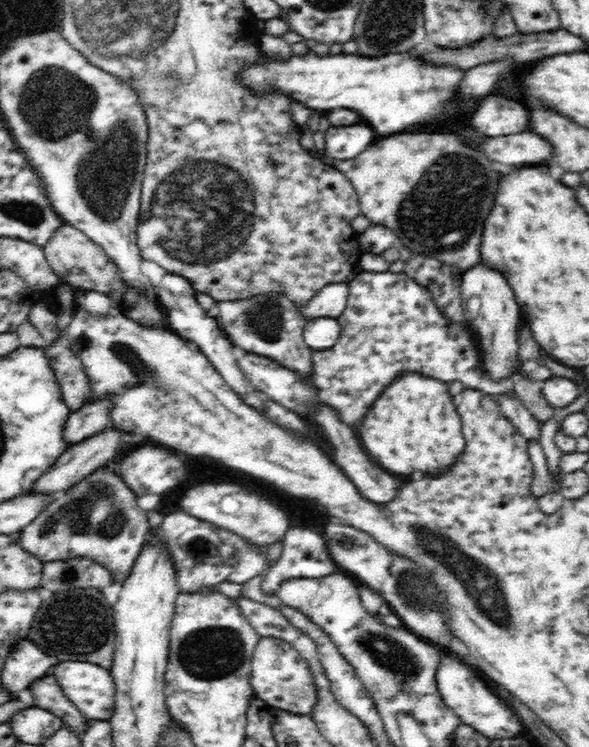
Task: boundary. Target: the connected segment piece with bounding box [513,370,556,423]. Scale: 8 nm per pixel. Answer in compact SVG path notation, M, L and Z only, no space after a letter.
M518 372L521 376L521 381L515 384L513 392L523 402L526 410L535 418L539 423L544 423L546 420L550 420L555 414L556 410L549 405L547 400L544 400L542 394L542 380L530 380L521 372Z

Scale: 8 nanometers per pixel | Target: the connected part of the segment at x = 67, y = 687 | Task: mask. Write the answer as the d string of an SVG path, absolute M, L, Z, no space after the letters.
M64 661L54 665L54 670L50 674L56 676L68 700L72 700L72 704L84 714L86 719L93 720L93 722L109 721L114 714L116 685L111 671L106 670L105 667L92 662Z

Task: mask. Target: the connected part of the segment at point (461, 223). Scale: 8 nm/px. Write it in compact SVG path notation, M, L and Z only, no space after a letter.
M396 134L369 146L368 150L364 150L356 158L334 160L329 166L345 174L352 183L358 195L361 214L366 216L371 224L384 225L394 231L398 241L412 253L437 258L444 264L459 268L463 274L481 260L480 236L484 220L494 206L500 174L494 170L494 164L482 152L468 148L468 144L462 144L458 136Z

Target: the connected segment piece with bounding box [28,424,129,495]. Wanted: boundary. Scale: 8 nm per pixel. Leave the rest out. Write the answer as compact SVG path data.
M112 424L112 429L109 430L109 433L101 434L100 432L99 434L94 434L94 436L90 436L90 438L86 438L86 440L82 442L78 442L78 444L68 446L68 448L59 457L57 457L57 461L54 462L54 464L50 466L49 469L46 469L46 472L38 480L36 480L32 487L29 488L30 490L28 492L32 493L32 495L36 495L37 493L38 495L51 495L59 491L67 491L71 486L74 486L77 482L80 482L84 477L87 477L89 474L92 474L95 470L98 470L98 468L100 468L102 464L108 462L109 460L119 460L119 458L122 456L118 456L118 454L124 454L124 450L116 452L116 448L118 448L120 444L120 438L122 438L122 435L124 433L129 432L125 432L125 430L119 430L119 428L117 428L117 424Z

